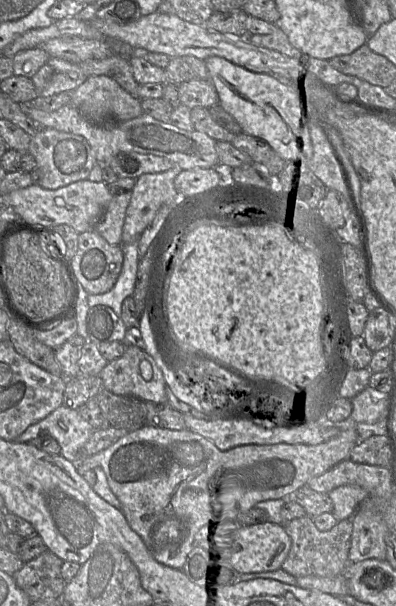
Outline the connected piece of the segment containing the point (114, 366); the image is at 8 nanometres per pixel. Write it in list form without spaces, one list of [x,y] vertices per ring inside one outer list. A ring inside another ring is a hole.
[[[127,346],[124,354],[109,361],[100,373],[103,389],[143,402],[167,404],[166,381],[155,360],[144,349]]]

